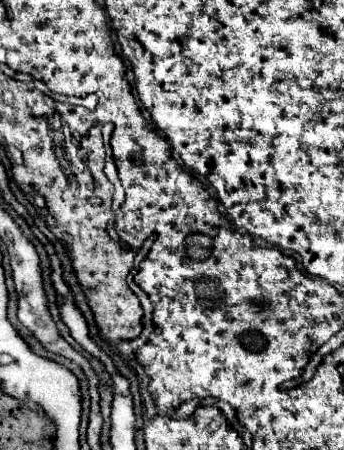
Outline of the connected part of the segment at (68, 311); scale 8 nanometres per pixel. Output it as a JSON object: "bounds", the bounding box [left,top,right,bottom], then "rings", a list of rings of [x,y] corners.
{"bounds":[61,305,97,351],"rings":[[[63,305],[63,307],[61,307],[61,317],[63,317],[63,323],[71,329],[73,339],[75,339],[85,351],[89,351],[89,345],[97,345],[97,343],[89,337],[89,327],[87,327],[87,321],[85,321],[83,313],[81,313],[75,305]]]}

